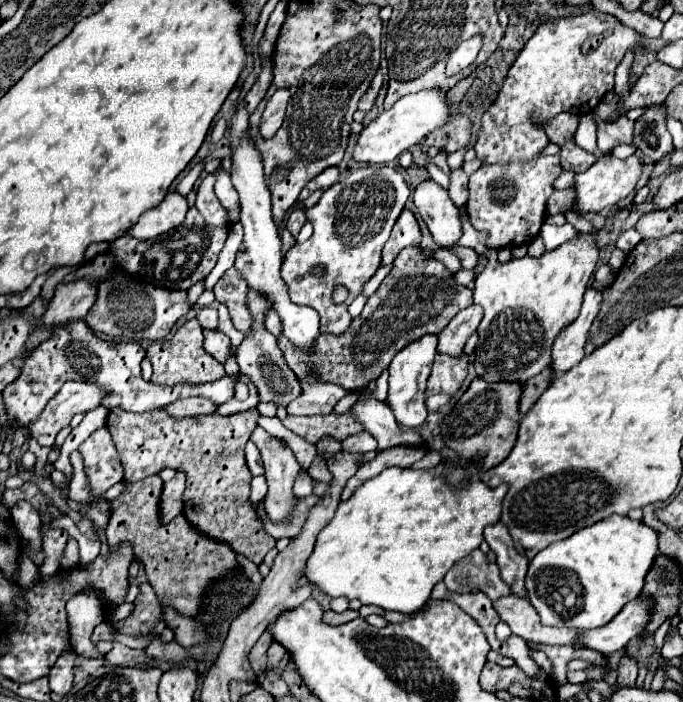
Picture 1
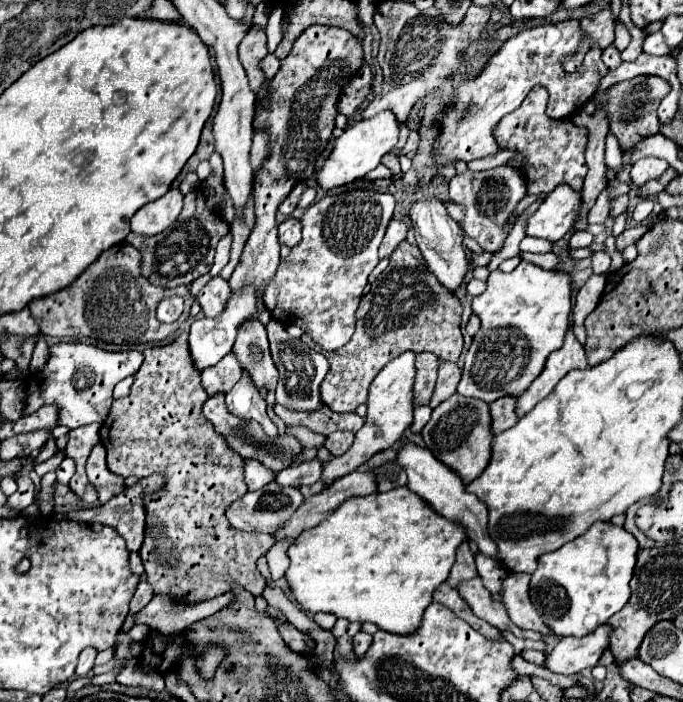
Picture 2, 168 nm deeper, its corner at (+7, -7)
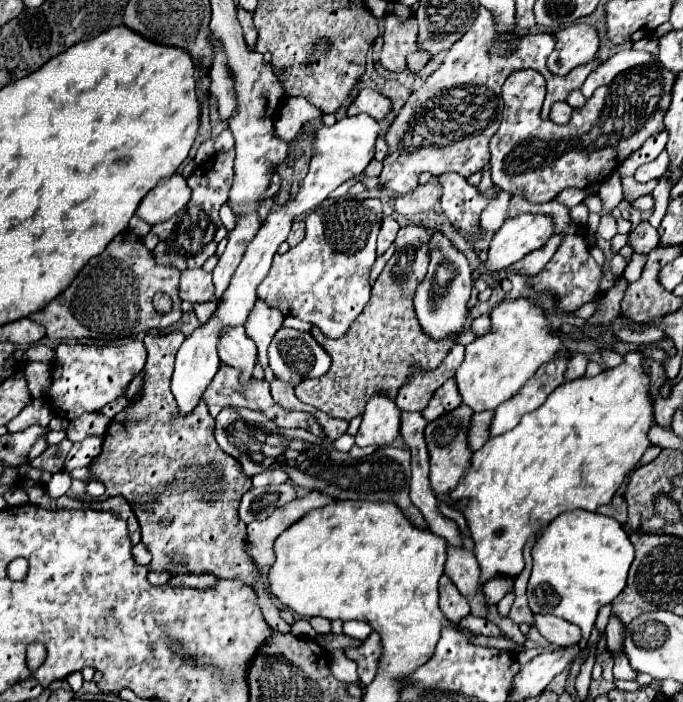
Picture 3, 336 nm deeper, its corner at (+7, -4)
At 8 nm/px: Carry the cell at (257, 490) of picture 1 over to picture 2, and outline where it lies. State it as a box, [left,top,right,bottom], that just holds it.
[227,481,303,535]

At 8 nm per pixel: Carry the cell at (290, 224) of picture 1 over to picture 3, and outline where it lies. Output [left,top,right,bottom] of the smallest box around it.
[286,220,305,247]

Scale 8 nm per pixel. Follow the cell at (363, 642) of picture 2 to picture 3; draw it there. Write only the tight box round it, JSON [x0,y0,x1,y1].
[345,632,381,684]

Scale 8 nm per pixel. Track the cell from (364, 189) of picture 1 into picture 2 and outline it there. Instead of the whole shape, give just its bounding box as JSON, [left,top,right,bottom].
[263,189,397,351]

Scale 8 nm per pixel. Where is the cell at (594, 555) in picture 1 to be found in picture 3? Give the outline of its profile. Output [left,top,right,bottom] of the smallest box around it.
[527,510,633,651]

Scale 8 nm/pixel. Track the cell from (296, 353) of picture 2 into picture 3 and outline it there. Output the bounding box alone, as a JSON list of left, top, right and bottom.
[269,328,331,384]

